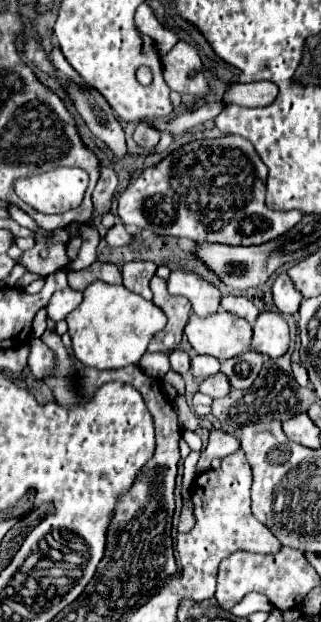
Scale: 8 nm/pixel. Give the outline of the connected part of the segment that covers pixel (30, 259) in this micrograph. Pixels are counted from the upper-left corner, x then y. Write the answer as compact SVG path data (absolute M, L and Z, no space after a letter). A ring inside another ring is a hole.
M34 235L34 239L36 239L36 245L32 249L24 251L24 255L20 259L20 263L28 271L46 277L70 263L70 259L66 257L66 244L48 245L46 237L41 235Z

